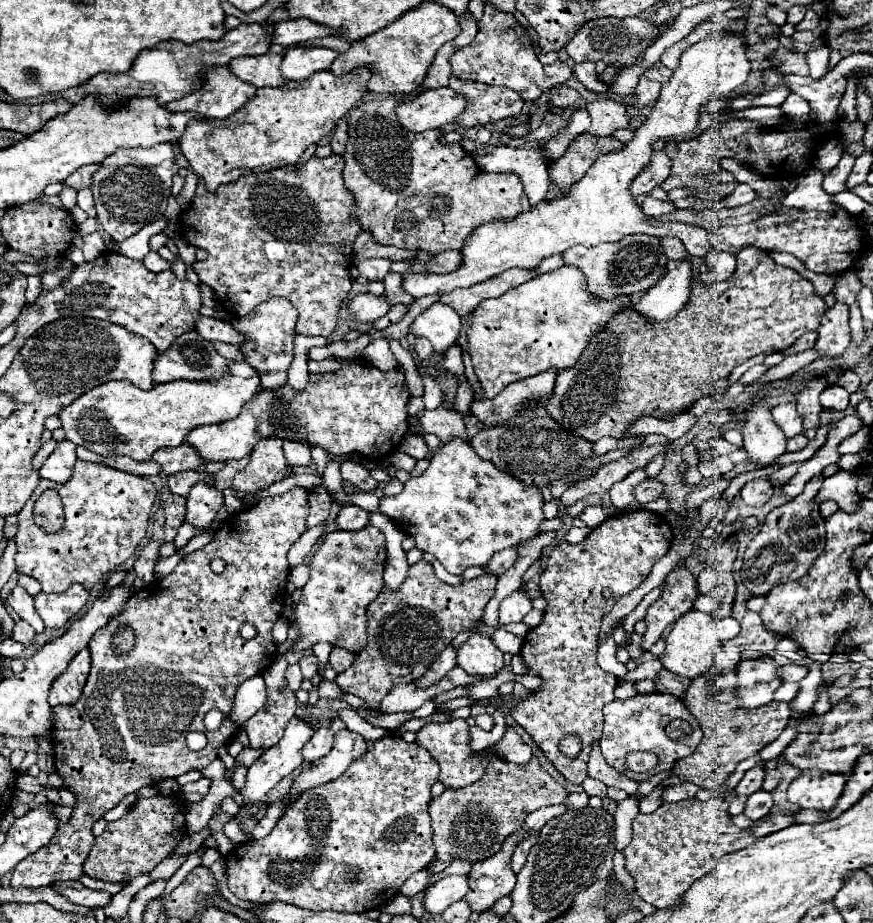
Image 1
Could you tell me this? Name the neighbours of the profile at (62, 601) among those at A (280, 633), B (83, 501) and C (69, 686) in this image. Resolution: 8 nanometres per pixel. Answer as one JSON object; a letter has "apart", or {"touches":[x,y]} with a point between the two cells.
{"A":"apart","B":{"touches":[67,589]},"C":"apart"}

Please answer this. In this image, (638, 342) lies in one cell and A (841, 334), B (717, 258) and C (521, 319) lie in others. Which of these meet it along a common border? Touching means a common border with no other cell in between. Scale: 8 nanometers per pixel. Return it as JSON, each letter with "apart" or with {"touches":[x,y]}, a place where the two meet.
{"A":{"touches":[821,319]},"B":{"touches":[719,280]},"C":{"touches":[591,339]}}

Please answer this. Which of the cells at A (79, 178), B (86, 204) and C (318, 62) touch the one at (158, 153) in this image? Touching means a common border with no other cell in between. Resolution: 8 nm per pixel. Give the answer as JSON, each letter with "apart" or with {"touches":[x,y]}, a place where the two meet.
{"A":{"touches":[92,174]},"B":{"touches":[93,202]},"C":"apart"}

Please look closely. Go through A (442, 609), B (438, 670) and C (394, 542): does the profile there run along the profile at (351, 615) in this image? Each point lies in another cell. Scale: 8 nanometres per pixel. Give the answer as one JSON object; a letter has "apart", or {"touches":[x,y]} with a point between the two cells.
{"A":{"touches":[366,620]},"B":"apart","C":{"touches":[385,549]}}

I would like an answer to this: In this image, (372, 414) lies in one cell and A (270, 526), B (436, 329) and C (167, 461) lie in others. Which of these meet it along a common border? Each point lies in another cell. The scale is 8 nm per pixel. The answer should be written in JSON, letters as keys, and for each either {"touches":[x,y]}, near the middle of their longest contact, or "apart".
{"A":"apart","B":"apart","C":{"touches":[195,451]}}

